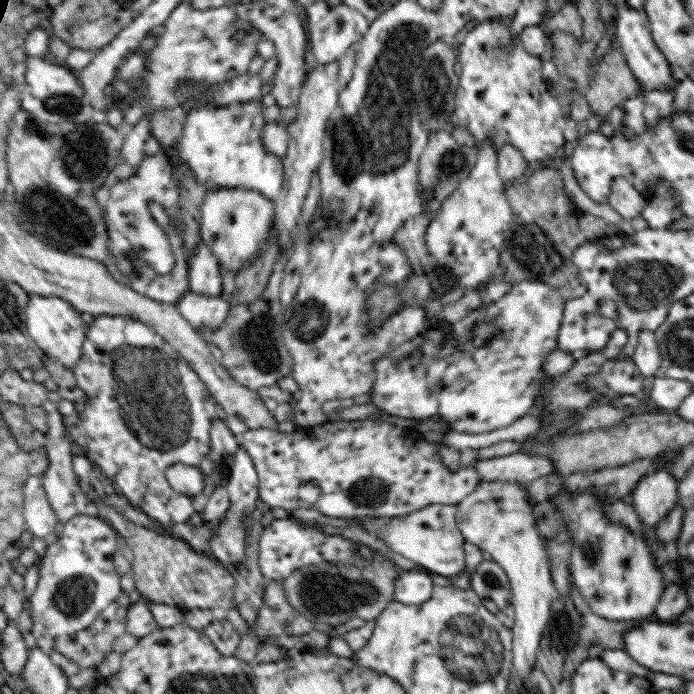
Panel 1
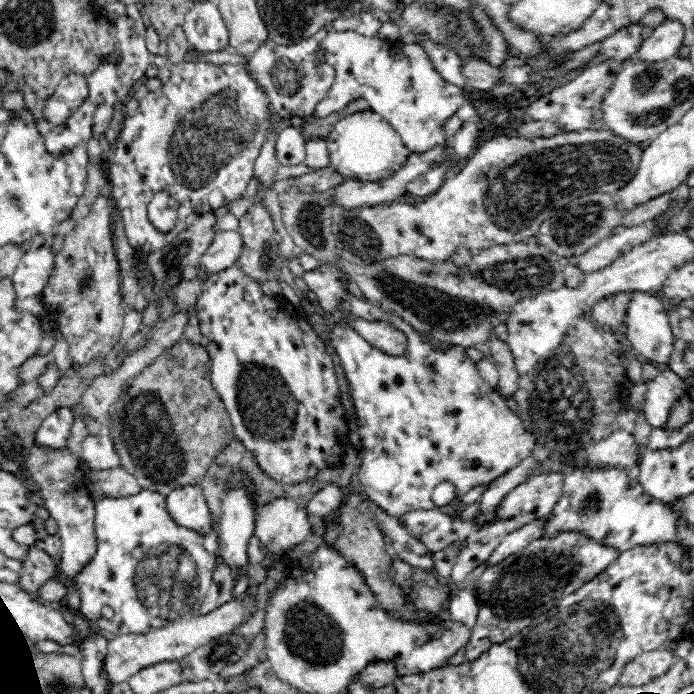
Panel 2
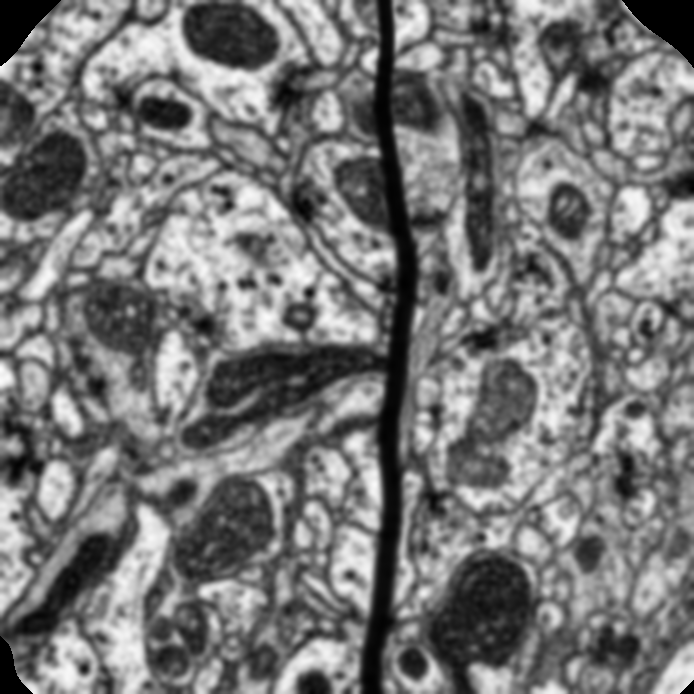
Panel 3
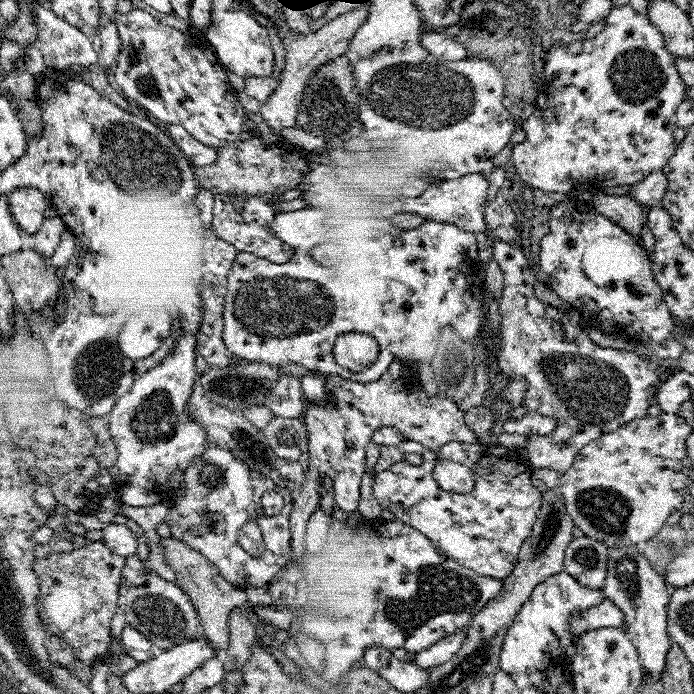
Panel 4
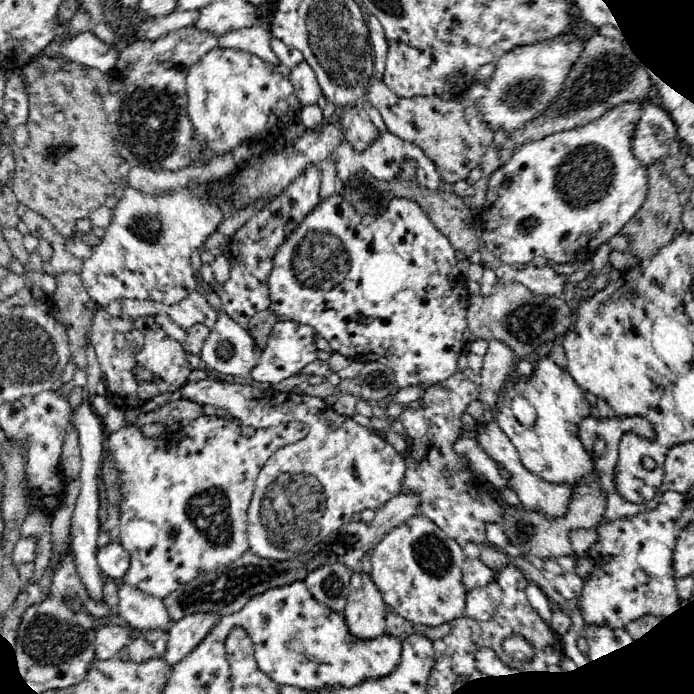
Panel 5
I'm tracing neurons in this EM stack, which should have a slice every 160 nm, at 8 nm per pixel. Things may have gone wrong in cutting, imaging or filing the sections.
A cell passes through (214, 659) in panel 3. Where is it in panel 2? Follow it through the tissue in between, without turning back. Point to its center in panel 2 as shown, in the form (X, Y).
(668, 39)

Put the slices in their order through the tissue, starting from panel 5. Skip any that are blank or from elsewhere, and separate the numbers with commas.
5, 4, 1, 2, 3

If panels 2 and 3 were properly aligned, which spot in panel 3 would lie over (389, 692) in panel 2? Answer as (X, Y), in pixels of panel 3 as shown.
(129, 14)

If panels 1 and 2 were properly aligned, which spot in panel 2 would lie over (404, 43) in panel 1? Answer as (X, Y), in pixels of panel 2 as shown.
(603, 166)

